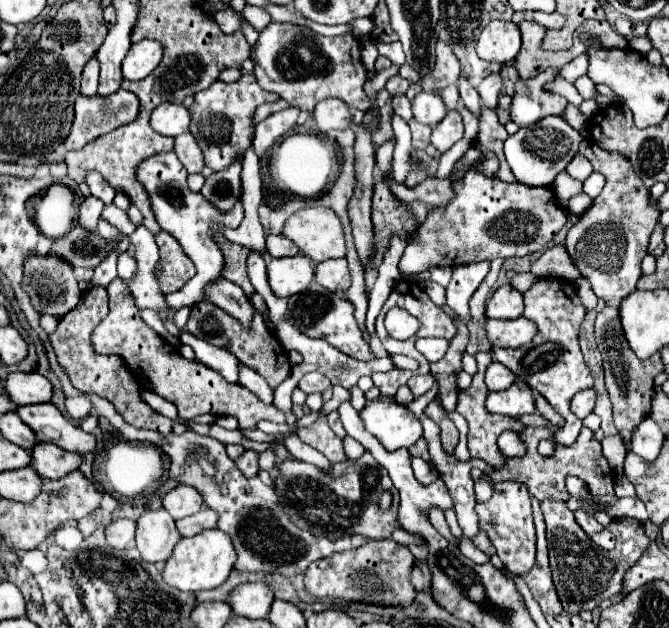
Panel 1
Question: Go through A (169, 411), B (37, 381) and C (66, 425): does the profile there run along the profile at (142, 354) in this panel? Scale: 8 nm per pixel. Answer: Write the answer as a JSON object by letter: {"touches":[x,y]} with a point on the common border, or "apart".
{"A":{"touches":[162,397]},"B":"apart","C":"apart"}

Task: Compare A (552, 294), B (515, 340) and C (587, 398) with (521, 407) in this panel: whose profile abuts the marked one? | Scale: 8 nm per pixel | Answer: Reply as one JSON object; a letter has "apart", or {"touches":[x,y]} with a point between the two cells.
{"A":{"touches":[527,383]},"B":"apart","C":"apart"}

